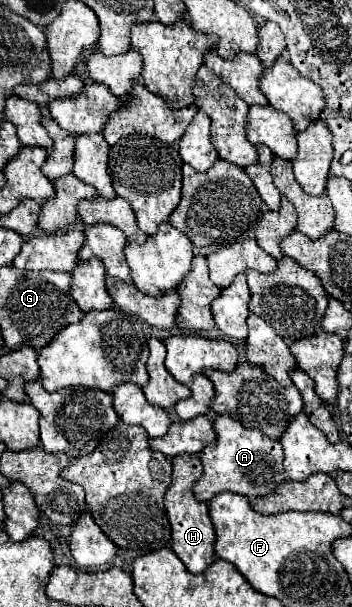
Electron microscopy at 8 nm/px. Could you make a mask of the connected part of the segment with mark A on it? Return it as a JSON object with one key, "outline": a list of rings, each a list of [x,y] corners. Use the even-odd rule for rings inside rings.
{"outline":[[[218,415],[214,419],[214,433],[216,443],[210,443],[200,453],[204,471],[192,489],[198,501],[206,503],[220,491],[232,491],[244,497],[268,495],[270,491],[274,491],[274,487],[286,481],[286,473],[282,467],[284,451],[280,447],[280,441],[262,435],[262,431],[258,429],[242,427],[242,423],[234,421],[230,415]]]}

